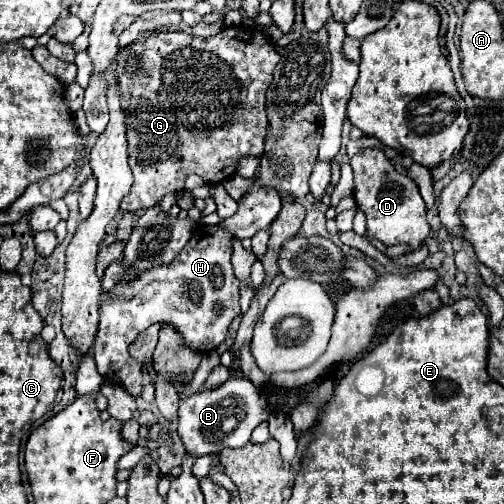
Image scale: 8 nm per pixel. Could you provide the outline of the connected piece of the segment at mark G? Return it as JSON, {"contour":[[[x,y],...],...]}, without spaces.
{"contour":[[[229,26],[223,28],[217,36],[211,38],[199,38],[193,34],[185,34],[185,32],[155,32],[145,40],[135,40],[131,46],[119,50],[117,54],[117,78],[119,78],[119,86],[123,92],[123,108],[127,114],[127,140],[129,140],[129,166],[133,170],[135,182],[131,192],[121,200],[121,210],[123,212],[137,212],[137,210],[145,210],[155,206],[157,202],[161,202],[167,194],[179,192],[185,188],[183,180],[187,174],[199,174],[207,184],[221,184],[227,178],[231,178],[237,172],[239,160],[241,156],[247,154],[261,154],[265,150],[265,138],[267,138],[267,128],[269,128],[269,120],[265,116],[265,90],[271,84],[273,78],[273,70],[279,62],[279,52],[275,42],[263,34],[263,30],[255,28],[255,26]]]}

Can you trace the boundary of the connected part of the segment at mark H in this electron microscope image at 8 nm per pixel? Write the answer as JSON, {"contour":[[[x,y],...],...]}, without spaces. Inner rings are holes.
{"contour":[[[199,224],[189,240],[189,244],[179,252],[171,264],[155,266],[127,284],[119,282],[101,300],[99,314],[99,334],[93,348],[93,358],[99,374],[121,384],[131,396],[141,396],[143,362],[127,352],[127,346],[151,324],[169,324],[181,334],[183,344],[195,352],[207,354],[215,350],[227,336],[231,320],[239,310],[239,280],[233,274],[231,254],[229,254],[231,232],[221,226]],[[215,302],[223,304],[223,310],[215,312]]]}

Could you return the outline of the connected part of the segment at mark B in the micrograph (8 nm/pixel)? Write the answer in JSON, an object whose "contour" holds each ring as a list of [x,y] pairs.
{"contour":[[[233,376],[215,390],[203,390],[179,400],[179,436],[189,456],[209,456],[223,448],[241,448],[253,428],[269,418],[265,396],[245,376]]]}

